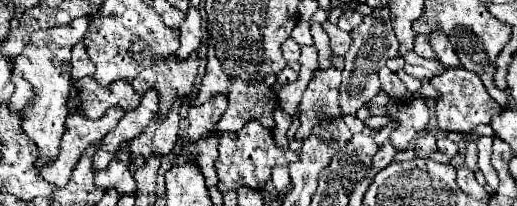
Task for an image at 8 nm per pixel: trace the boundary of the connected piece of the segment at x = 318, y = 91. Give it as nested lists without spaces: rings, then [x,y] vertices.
[[[331,55],[329,69],[317,69],[313,79],[309,81],[301,103],[299,103],[299,129],[295,139],[305,141],[309,133],[321,125],[323,117],[341,117],[339,107],[339,85],[341,85],[341,71],[343,71],[343,57]]]

